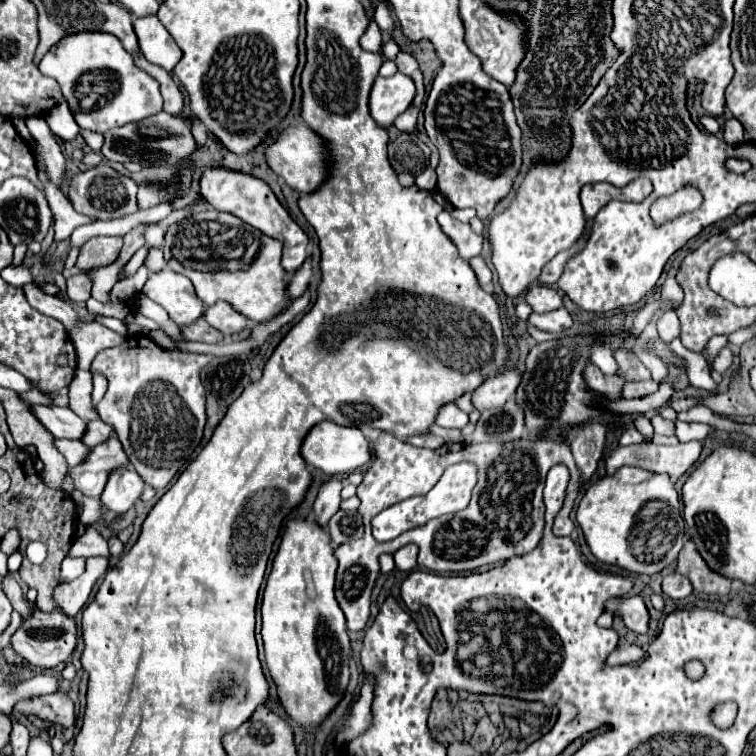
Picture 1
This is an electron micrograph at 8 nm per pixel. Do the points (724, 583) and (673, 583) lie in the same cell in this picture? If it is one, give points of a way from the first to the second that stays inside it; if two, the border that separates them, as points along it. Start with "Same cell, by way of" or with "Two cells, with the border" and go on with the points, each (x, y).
Two cells, with the border (674, 570), (677, 573), (683, 575), (683, 577), (686, 577), (691, 582), (693, 593)

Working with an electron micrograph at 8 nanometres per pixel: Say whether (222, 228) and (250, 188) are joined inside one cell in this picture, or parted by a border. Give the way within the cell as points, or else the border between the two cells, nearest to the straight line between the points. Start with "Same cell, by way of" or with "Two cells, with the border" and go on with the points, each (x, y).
Two cells, with the border (230, 216), (234, 216), (235, 219), (242, 219), (251, 227), (261, 231), (261, 233), (281, 241), (281, 265), (287, 275)

